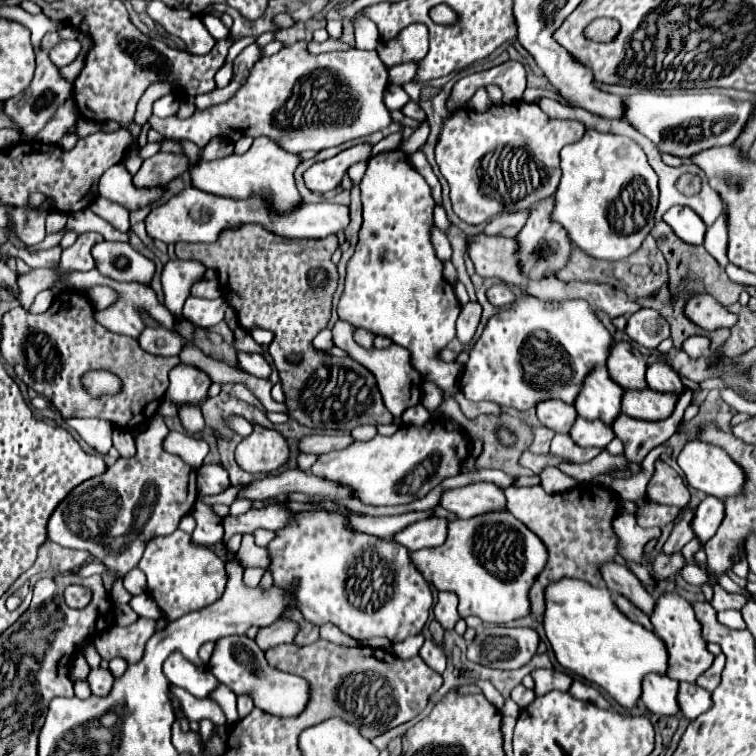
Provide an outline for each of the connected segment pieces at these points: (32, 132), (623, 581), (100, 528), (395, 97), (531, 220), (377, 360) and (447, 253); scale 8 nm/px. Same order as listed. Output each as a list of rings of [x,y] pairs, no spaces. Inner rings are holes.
[[[47,32],[47,34],[45,34],[45,38],[43,38],[43,50],[37,52],[37,70],[35,70],[35,78],[33,78],[31,86],[27,88],[25,94],[19,94],[19,96],[15,96],[15,98],[11,98],[11,100],[7,100],[7,102],[3,104],[3,112],[5,112],[5,114],[11,118],[11,122],[19,128],[19,134],[21,134],[21,136],[35,138],[37,132],[41,132],[43,126],[53,118],[55,110],[57,110],[65,100],[69,100],[71,94],[73,94],[73,86],[71,86],[67,80],[61,78],[59,68],[49,60],[49,50],[51,50],[57,42],[61,42],[61,38],[59,38],[57,32]]]
[[[607,562],[599,568],[599,572],[601,572],[603,582],[613,594],[625,596],[627,600],[631,600],[637,608],[641,608],[647,614],[653,612],[655,598],[643,588],[639,578],[627,566],[617,564],[617,562]]]
[[[155,414],[147,428],[139,432],[135,440],[137,454],[133,458],[119,458],[103,476],[79,484],[49,518],[47,534],[51,542],[65,548],[87,550],[109,568],[109,572],[103,574],[107,592],[111,592],[115,574],[125,574],[135,568],[151,538],[175,532],[179,520],[193,510],[199,498],[195,486],[197,470],[179,456],[163,450],[167,434],[169,428],[163,416]]]
[[[389,84],[389,86],[385,88],[383,100],[385,100],[385,106],[387,106],[389,110],[401,110],[403,106],[410,101],[410,98],[401,86]]]
[[[549,196],[545,200],[537,202],[531,208],[531,214],[527,218],[527,224],[523,226],[523,230],[517,236],[521,266],[533,278],[541,278],[541,276],[547,276],[547,274],[555,274],[559,268],[563,268],[563,264],[567,262],[567,258],[571,254],[571,242],[567,238],[565,228],[559,226],[559,222],[551,220],[553,208],[555,208],[555,196]]]
[[[337,320],[335,326],[331,328],[331,332],[333,332],[333,344],[337,348],[345,350],[347,356],[355,358],[355,362],[363,364],[375,376],[377,388],[381,390],[381,396],[383,396],[383,402],[385,402],[385,406],[389,408],[389,412],[395,418],[401,418],[401,414],[407,408],[411,408],[411,406],[415,406],[415,404],[421,402],[421,384],[423,384],[423,380],[421,380],[421,374],[411,366],[411,362],[409,362],[411,356],[409,356],[409,352],[405,348],[401,348],[397,344],[393,344],[393,346],[385,348],[385,350],[377,350],[377,348],[367,350],[367,348],[361,348],[353,340],[353,326],[347,324],[347,322],[343,322],[343,320]]]
[[[433,226],[431,238],[433,238],[433,246],[435,246],[435,250],[437,250],[437,256],[439,256],[443,262],[451,260],[451,254],[453,254],[451,244],[449,244],[447,236],[445,236],[443,232],[439,232],[439,230],[437,230],[437,226]]]

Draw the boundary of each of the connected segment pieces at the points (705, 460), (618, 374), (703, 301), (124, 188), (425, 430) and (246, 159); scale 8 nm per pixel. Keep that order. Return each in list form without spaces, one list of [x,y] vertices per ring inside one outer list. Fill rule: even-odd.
[[[693,440],[687,442],[677,458],[677,464],[681,466],[681,470],[685,472],[685,478],[689,482],[689,486],[717,496],[717,498],[725,498],[725,496],[733,496],[733,494],[741,494],[741,486],[745,482],[745,474],[743,470],[727,456],[727,452],[723,452],[723,448],[715,446],[715,444],[707,444],[703,440]]]
[[[613,340],[607,356],[607,370],[609,370],[609,376],[623,388],[629,388],[629,390],[647,388],[647,382],[645,382],[647,358],[629,342]]]
[[[699,292],[687,298],[683,312],[693,324],[697,324],[707,332],[713,332],[719,328],[731,328],[737,322],[737,316],[731,314],[725,306],[721,306],[713,296],[699,294]]]
[[[119,162],[119,164],[111,166],[101,176],[99,194],[113,200],[113,202],[123,204],[129,210],[135,210],[135,208],[147,206],[153,200],[159,200],[161,198],[161,188],[151,188],[151,190],[135,188],[133,182],[131,182],[131,174],[127,172],[125,164]]]
[[[437,420],[425,426],[403,426],[393,436],[375,436],[367,442],[355,442],[349,448],[319,456],[311,472],[339,486],[351,488],[351,498],[367,506],[397,506],[423,498],[445,478],[457,476],[469,456],[469,436],[449,432]]]
[[[255,138],[253,146],[245,154],[231,154],[219,160],[205,160],[199,158],[197,164],[189,166],[191,184],[203,192],[237,198],[243,200],[251,194],[261,194],[273,202],[273,208],[277,212],[289,212],[301,204],[301,196],[295,190],[293,172],[301,164],[301,156],[289,154],[283,148],[279,148],[277,142],[269,138]]]

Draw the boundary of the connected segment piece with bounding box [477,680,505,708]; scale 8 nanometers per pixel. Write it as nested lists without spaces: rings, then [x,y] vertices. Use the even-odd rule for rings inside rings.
[[[479,680],[479,682],[477,682],[477,686],[483,690],[485,698],[487,698],[487,700],[489,700],[493,706],[503,708],[503,702],[505,702],[505,700],[503,700],[503,696],[501,696],[501,694],[499,694],[499,692],[497,692],[497,690],[495,690],[495,688],[493,688],[493,686],[487,682],[487,680],[485,680],[485,682],[481,682],[481,680]]]

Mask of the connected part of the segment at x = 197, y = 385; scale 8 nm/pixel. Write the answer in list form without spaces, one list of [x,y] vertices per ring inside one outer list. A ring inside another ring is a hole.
[[[179,364],[169,372],[169,380],[171,384],[167,388],[165,400],[171,402],[175,408],[183,404],[201,404],[203,400],[207,400],[211,380],[197,368]]]

